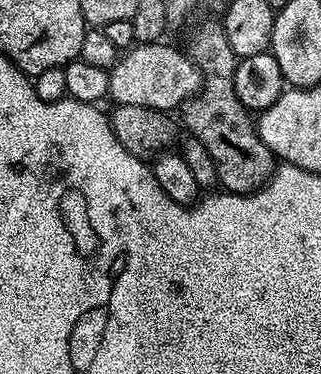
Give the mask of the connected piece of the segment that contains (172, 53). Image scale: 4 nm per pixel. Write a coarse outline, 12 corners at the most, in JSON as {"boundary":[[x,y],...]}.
{"boundary":[[166,41],[125,50],[113,104],[165,113],[199,95],[200,70]]}

